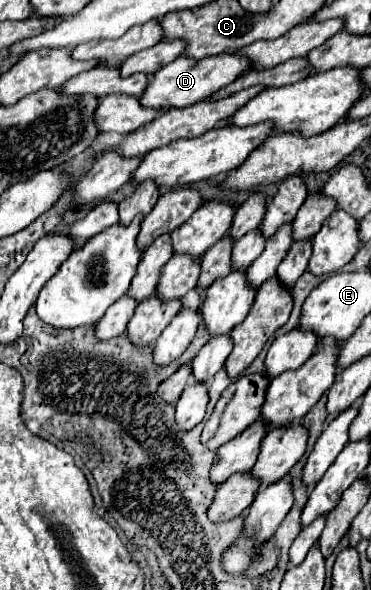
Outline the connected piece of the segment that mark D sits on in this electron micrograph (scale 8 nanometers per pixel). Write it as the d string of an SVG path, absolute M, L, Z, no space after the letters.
M220 53L220 55L210 55L204 59L190 59L190 57L180 55L176 61L172 61L170 65L162 67L158 73L152 75L152 81L148 89L144 91L144 95L140 97L140 103L150 109L188 107L188 105L208 99L212 93L216 93L224 85L230 85L248 69L252 69L252 61L244 57L242 53Z

